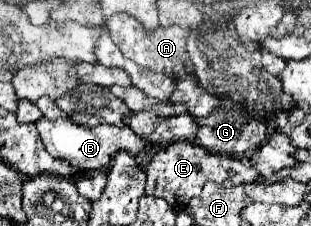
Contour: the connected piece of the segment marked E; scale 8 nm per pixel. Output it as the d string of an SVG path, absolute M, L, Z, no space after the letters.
M177 142L177 144L171 144L167 148L161 148L153 156L153 160L149 162L145 194L155 196L155 198L163 198L173 208L179 210L193 196L197 196L199 190L209 180L217 182L219 186L237 186L237 184L245 184L245 182L257 182L257 178L259 178L259 170L251 168L249 164L243 164L237 158L211 154L211 152L207 152L199 146L193 146L189 142Z

